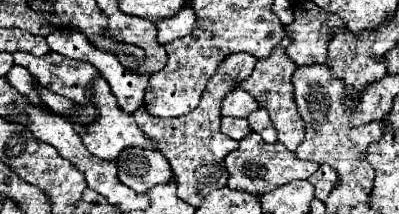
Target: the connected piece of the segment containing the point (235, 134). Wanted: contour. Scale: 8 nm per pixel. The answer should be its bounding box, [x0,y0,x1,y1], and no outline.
[220,118,250,140]

